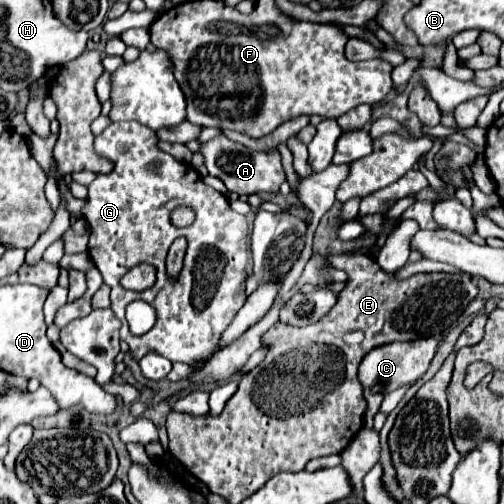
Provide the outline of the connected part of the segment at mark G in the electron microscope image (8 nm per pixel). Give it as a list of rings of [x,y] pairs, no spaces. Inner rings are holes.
[[[136,121],[110,123],[108,129],[96,137],[94,147],[100,155],[112,159],[116,167],[108,175],[96,175],[88,185],[82,217],[90,225],[88,255],[110,287],[110,309],[122,323],[120,339],[128,343],[134,361],[140,361],[148,353],[158,353],[172,363],[186,365],[210,361],[214,351],[220,349],[222,333],[246,301],[244,281],[250,259],[246,217],[234,213],[226,197],[208,187],[192,165],[180,163],[160,151],[154,131]],[[178,205],[188,205],[196,211],[196,221],[190,227],[178,229],[170,223],[170,213]],[[178,237],[188,241],[188,249],[182,271],[176,279],[170,279],[166,273],[166,255],[168,247]],[[140,263],[150,263],[158,269],[154,287],[140,293],[124,289],[120,279]],[[162,289],[164,297],[158,297]],[[138,299],[146,301],[156,311],[154,327],[140,337],[130,333],[124,319],[126,305]]]

